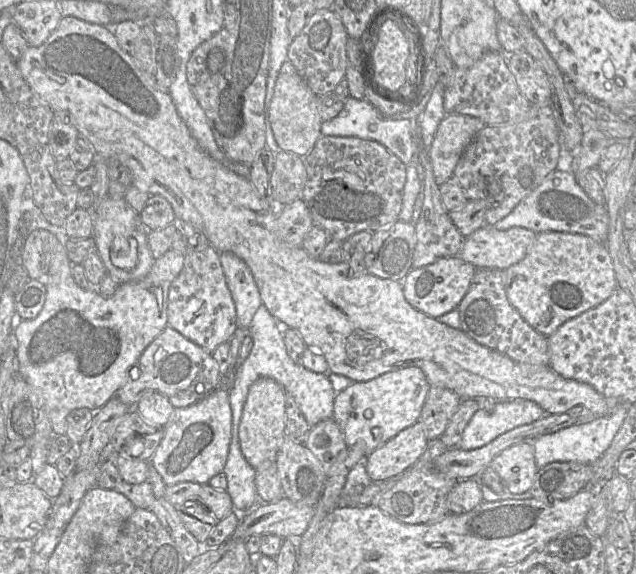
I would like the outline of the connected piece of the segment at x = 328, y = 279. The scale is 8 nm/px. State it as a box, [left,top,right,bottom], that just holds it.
[16,16,620,417]

